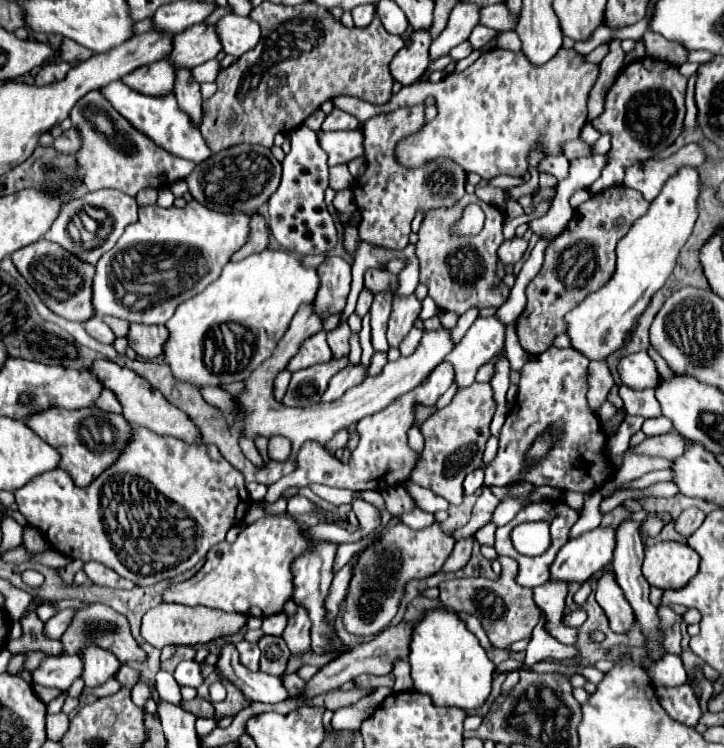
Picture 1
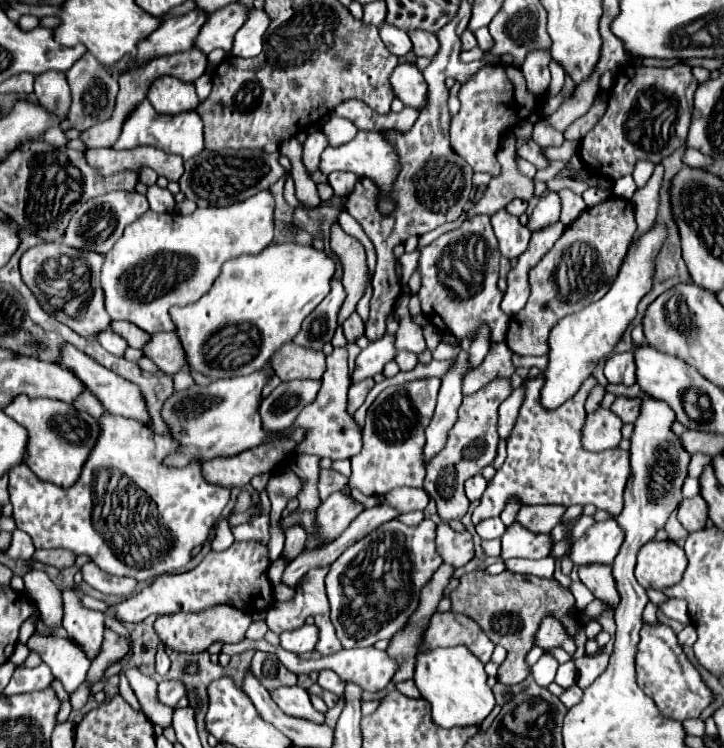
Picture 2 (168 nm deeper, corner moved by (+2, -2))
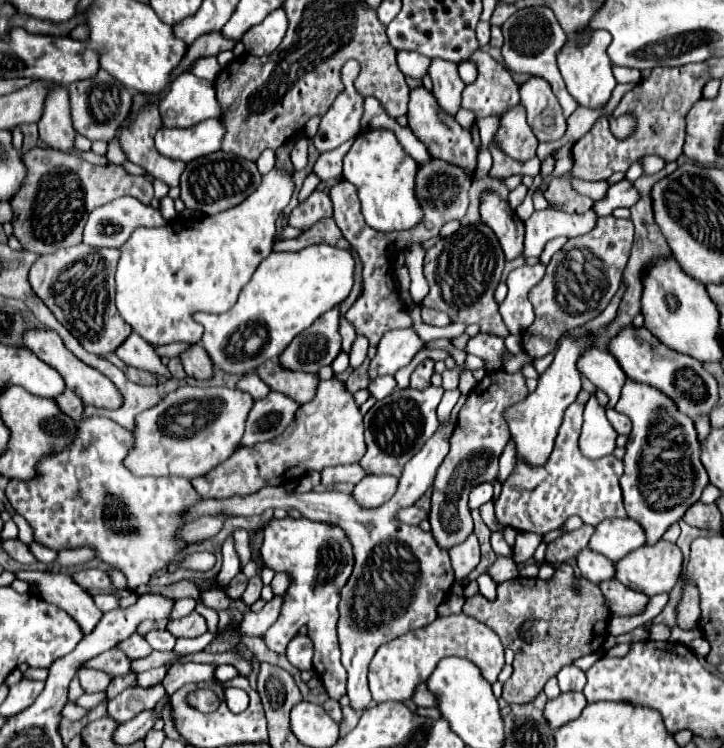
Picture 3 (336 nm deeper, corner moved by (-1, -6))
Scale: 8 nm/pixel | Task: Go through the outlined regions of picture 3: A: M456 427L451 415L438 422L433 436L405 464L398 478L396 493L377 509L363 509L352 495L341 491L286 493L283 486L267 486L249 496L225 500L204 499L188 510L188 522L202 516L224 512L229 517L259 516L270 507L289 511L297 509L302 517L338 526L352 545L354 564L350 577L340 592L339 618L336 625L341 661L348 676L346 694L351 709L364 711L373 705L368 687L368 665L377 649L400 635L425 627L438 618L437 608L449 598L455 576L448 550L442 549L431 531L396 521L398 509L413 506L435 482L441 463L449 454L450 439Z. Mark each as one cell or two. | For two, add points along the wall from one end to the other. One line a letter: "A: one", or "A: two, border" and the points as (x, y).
A: one

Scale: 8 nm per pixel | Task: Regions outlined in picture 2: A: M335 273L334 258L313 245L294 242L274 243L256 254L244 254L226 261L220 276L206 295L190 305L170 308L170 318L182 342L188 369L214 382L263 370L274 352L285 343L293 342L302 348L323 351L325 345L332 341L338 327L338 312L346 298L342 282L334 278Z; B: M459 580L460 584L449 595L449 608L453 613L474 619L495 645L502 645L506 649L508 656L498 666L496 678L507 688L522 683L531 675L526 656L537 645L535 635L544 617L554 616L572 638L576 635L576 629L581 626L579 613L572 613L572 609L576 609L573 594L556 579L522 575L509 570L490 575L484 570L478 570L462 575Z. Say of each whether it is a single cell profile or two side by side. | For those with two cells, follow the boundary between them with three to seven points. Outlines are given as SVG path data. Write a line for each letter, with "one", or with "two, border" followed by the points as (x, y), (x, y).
A: two, border (333, 277), (326, 296), (302, 321), (299, 331), (292, 338), (293, 341)
B: one

